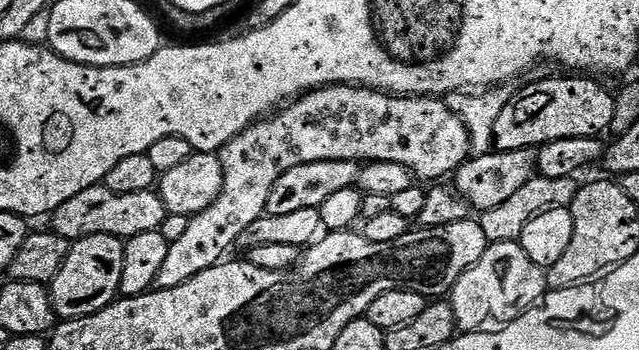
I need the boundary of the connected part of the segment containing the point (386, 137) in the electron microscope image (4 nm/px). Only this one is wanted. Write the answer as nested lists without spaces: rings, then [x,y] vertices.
[[[331,84],[328,88],[317,88],[298,97],[270,118],[256,120],[241,134],[237,134],[237,138],[219,149],[217,155],[223,174],[223,189],[219,192],[217,202],[213,202],[213,206],[201,214],[190,217],[185,234],[177,242],[167,245],[165,266],[159,272],[162,287],[181,286],[189,282],[189,278],[201,274],[201,270],[209,270],[214,264],[220,263],[228,255],[226,252],[238,245],[245,229],[265,215],[273,186],[286,172],[293,170],[293,166],[330,160],[380,160],[410,168],[420,181],[439,182],[442,176],[450,177],[454,174],[472,153],[470,131],[465,121],[451,112],[446,99],[433,96],[389,96],[386,92],[375,92],[372,88],[360,88],[353,84]]]

